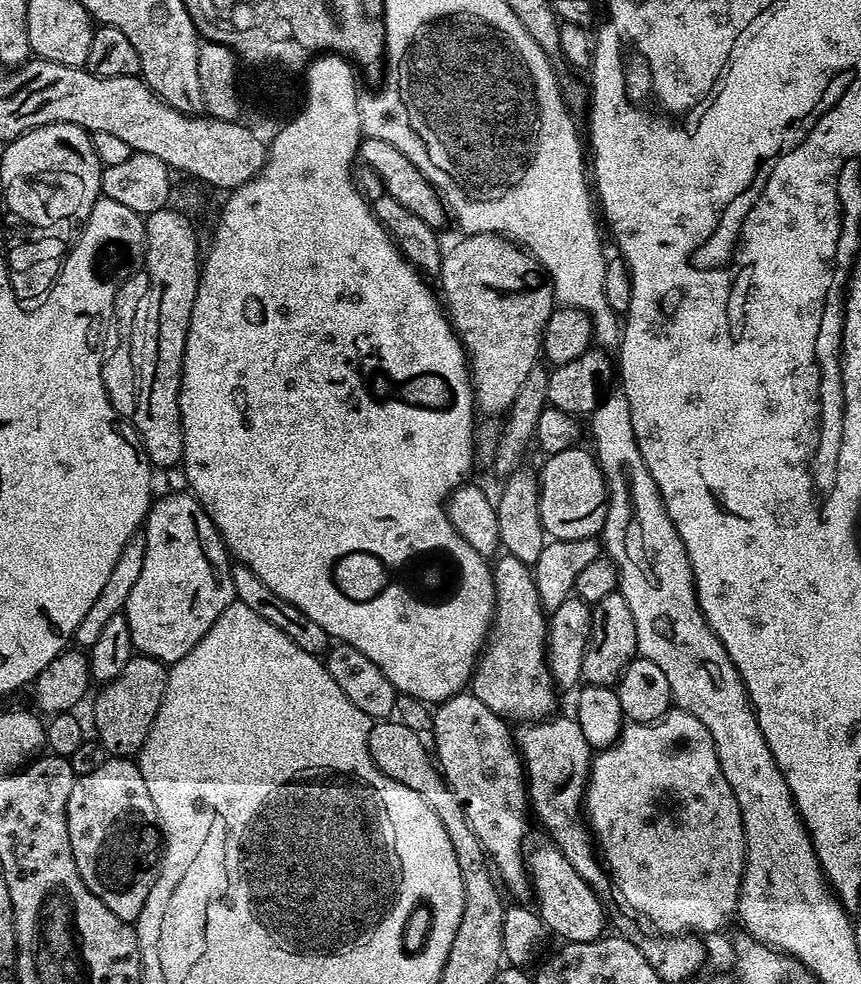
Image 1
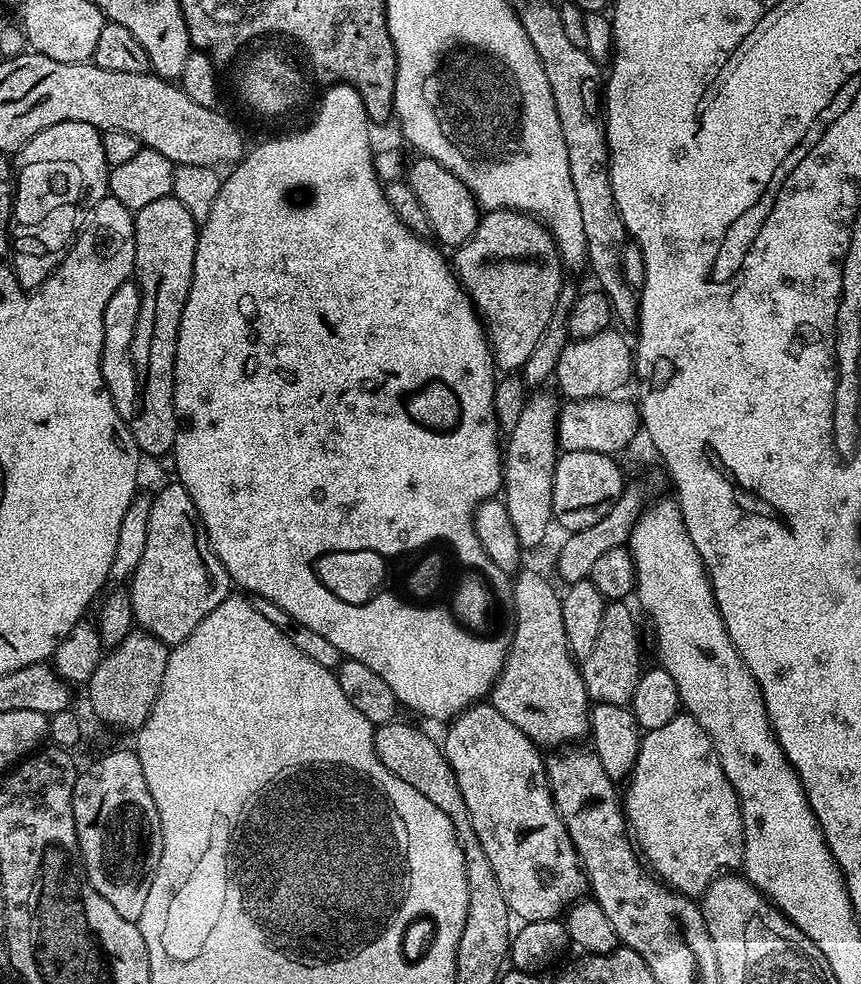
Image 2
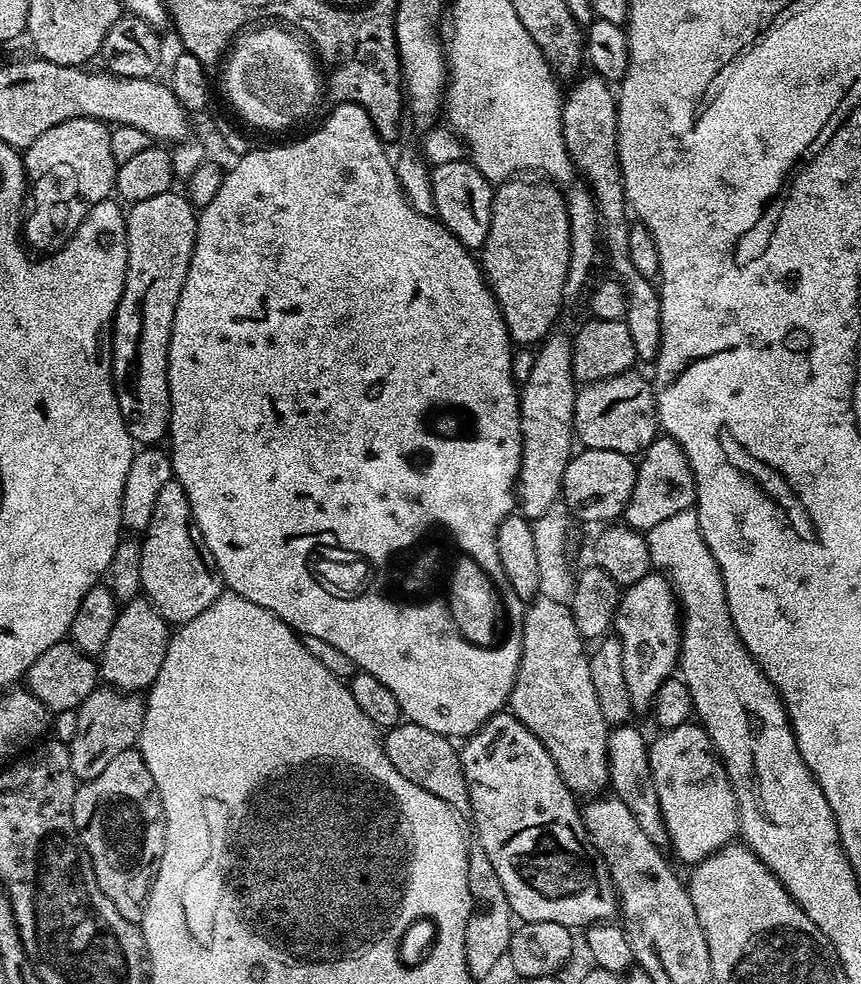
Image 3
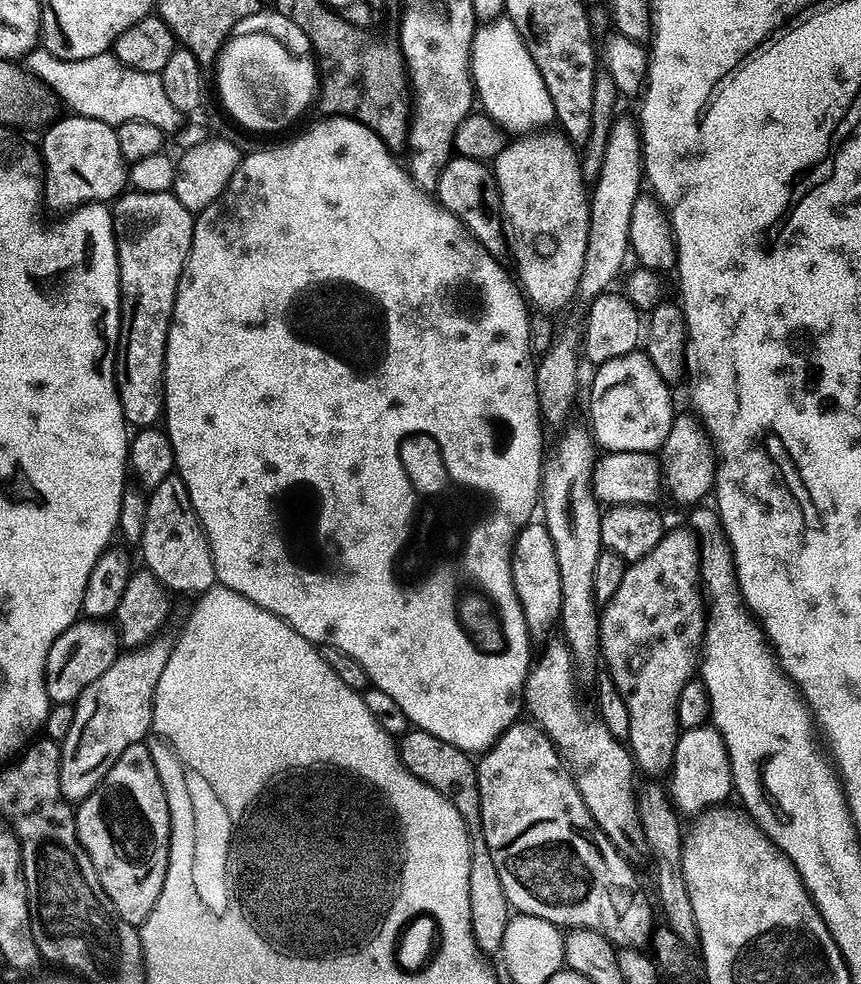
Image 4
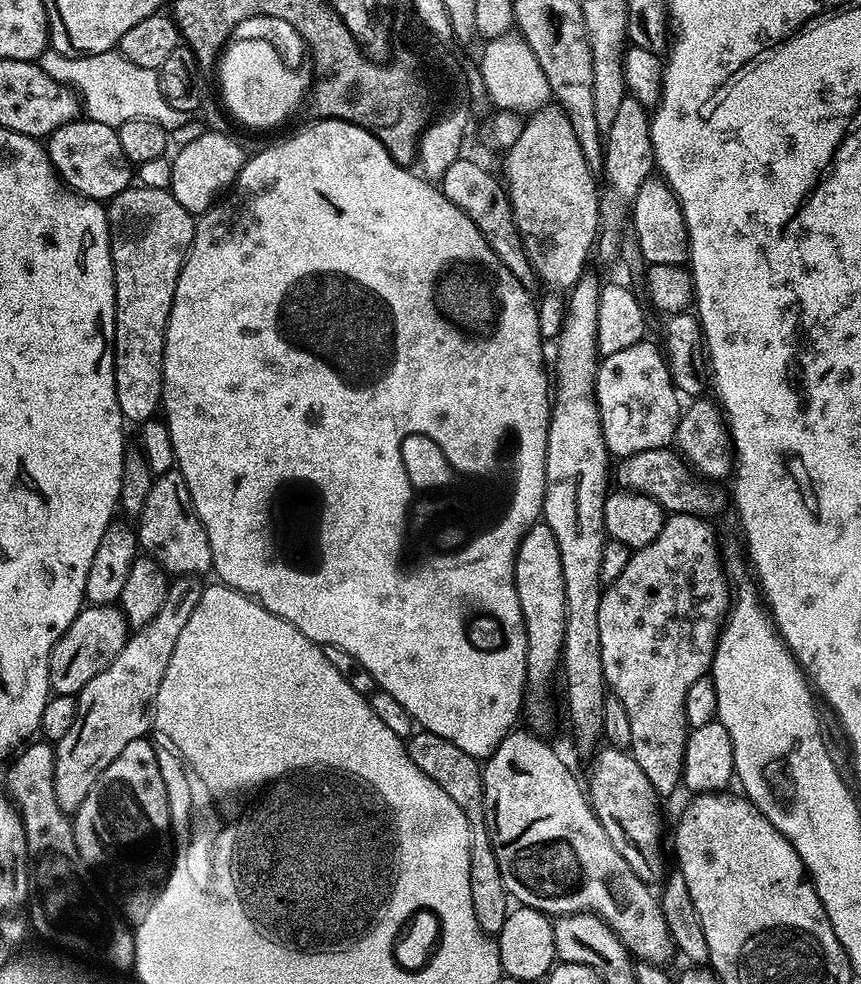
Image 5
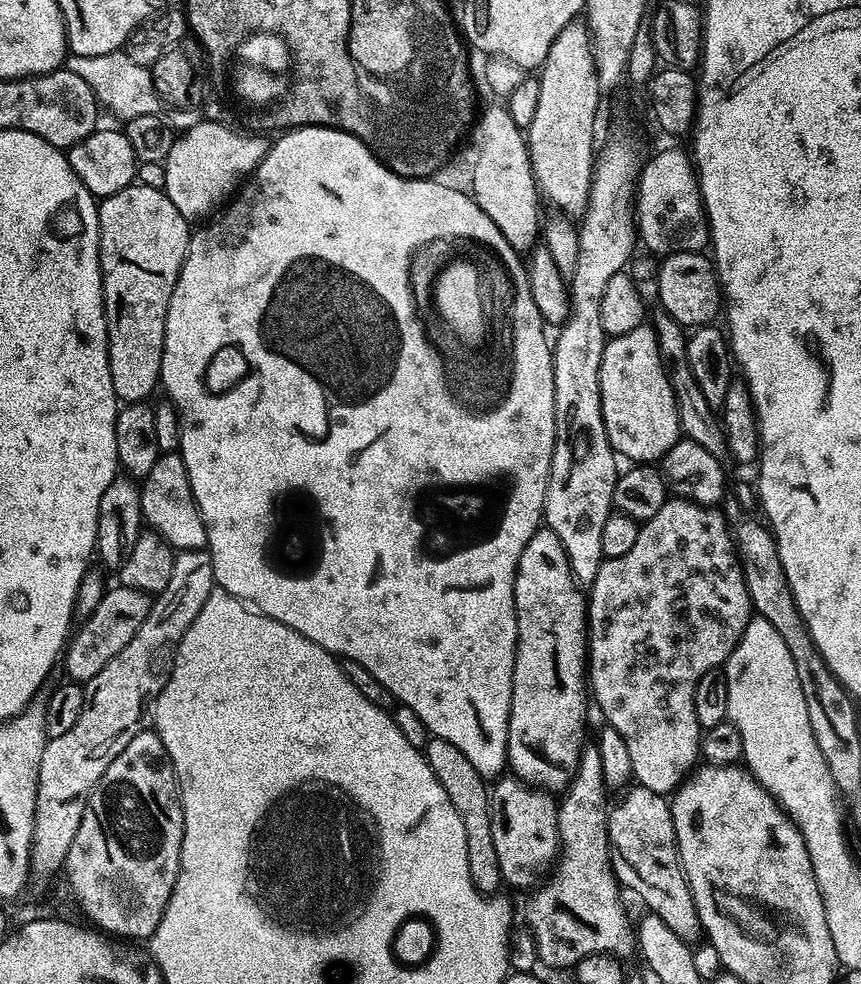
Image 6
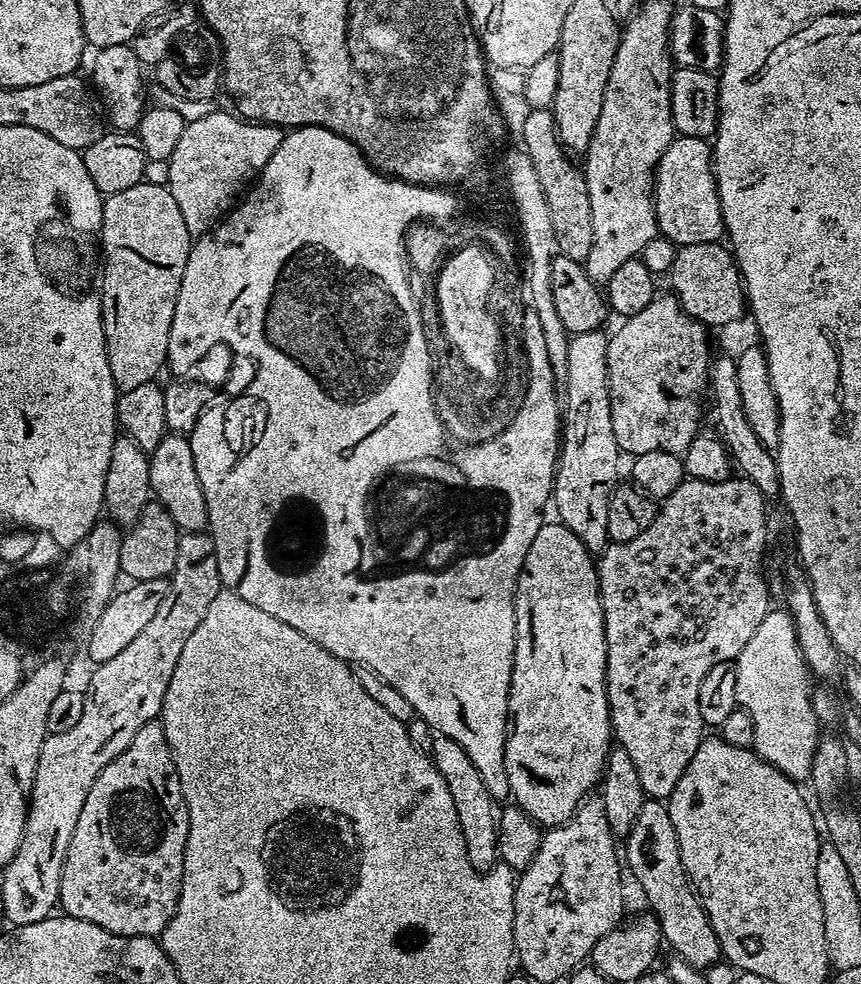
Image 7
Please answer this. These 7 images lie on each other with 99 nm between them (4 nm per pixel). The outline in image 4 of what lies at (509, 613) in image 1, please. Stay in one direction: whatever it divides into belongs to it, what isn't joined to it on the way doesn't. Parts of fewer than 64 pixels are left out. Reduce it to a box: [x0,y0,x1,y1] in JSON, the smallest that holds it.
[524,639,640,842]

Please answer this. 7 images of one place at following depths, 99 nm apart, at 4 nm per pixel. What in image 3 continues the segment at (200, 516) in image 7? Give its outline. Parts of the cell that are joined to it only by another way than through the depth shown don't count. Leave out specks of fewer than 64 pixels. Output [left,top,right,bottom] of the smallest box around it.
[140,478,224,626]

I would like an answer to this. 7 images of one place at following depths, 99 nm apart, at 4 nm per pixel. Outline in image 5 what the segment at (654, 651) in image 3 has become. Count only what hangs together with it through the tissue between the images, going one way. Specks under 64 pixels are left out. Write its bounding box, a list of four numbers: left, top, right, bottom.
[598,512,734,794]

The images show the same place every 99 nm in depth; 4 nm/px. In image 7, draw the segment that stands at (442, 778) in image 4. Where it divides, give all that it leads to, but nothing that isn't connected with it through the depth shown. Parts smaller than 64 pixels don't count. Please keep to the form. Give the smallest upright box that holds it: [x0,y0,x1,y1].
[430,734,500,872]

